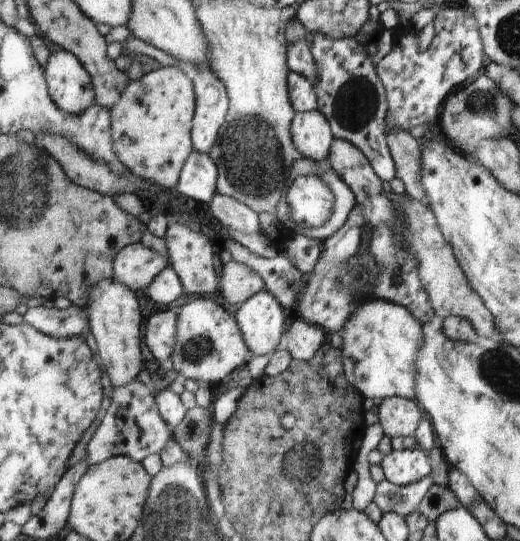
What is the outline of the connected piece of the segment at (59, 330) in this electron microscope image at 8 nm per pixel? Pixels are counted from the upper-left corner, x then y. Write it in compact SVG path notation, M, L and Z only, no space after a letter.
M77 305L69 306L67 309L57 307L29 308L22 316L24 323L46 333L47 336L61 339L74 338L74 336L85 336L89 331L89 314L85 308Z

